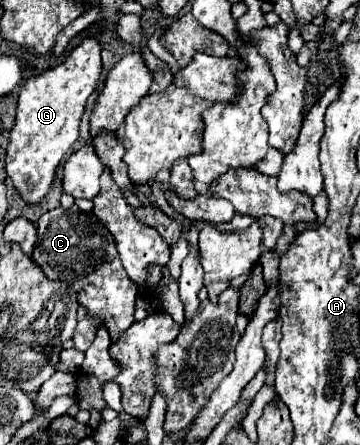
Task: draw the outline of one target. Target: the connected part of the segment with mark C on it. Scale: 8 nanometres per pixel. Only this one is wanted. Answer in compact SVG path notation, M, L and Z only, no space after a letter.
M72 205L70 209L56 207L46 211L36 223L36 233L38 241L30 259L44 271L48 279L72 285L72 289L78 293L80 307L86 309L88 317L78 322L72 337L74 347L78 351L86 351L100 325L108 329L114 343L134 323L134 301L138 289L124 273L108 229L104 229L94 213L84 213Z

